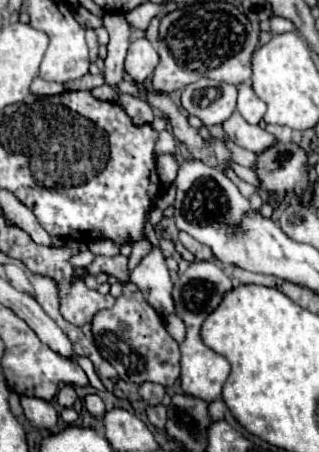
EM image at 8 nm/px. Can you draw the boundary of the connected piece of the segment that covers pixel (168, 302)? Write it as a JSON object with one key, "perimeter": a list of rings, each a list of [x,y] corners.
{"perimeter":[[[154,248],[130,274],[130,282],[138,286],[144,294],[146,302],[158,310],[162,318],[174,314],[174,300],[172,300],[172,280],[164,262],[164,256],[158,248]]]}

